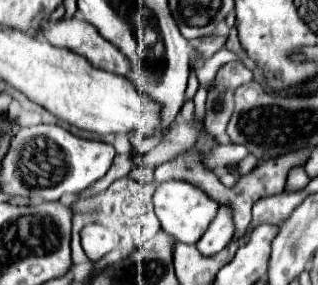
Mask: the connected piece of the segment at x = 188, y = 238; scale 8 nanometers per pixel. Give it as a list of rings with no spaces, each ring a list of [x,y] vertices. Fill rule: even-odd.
[[[166,181],[166,183],[158,185],[152,199],[154,199],[156,217],[162,225],[162,229],[166,233],[170,233],[176,241],[190,243],[190,245],[198,243],[198,239],[204,235],[206,227],[212,223],[212,219],[218,211],[218,203],[214,199],[210,199],[202,189],[198,189],[186,181]]]

